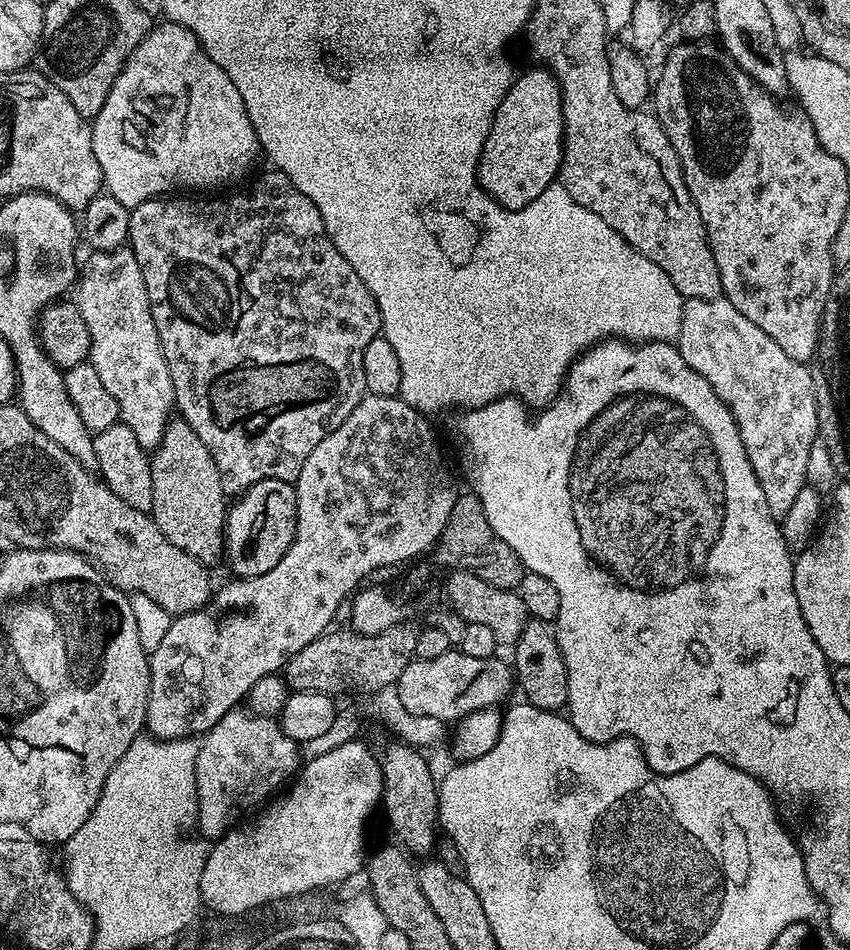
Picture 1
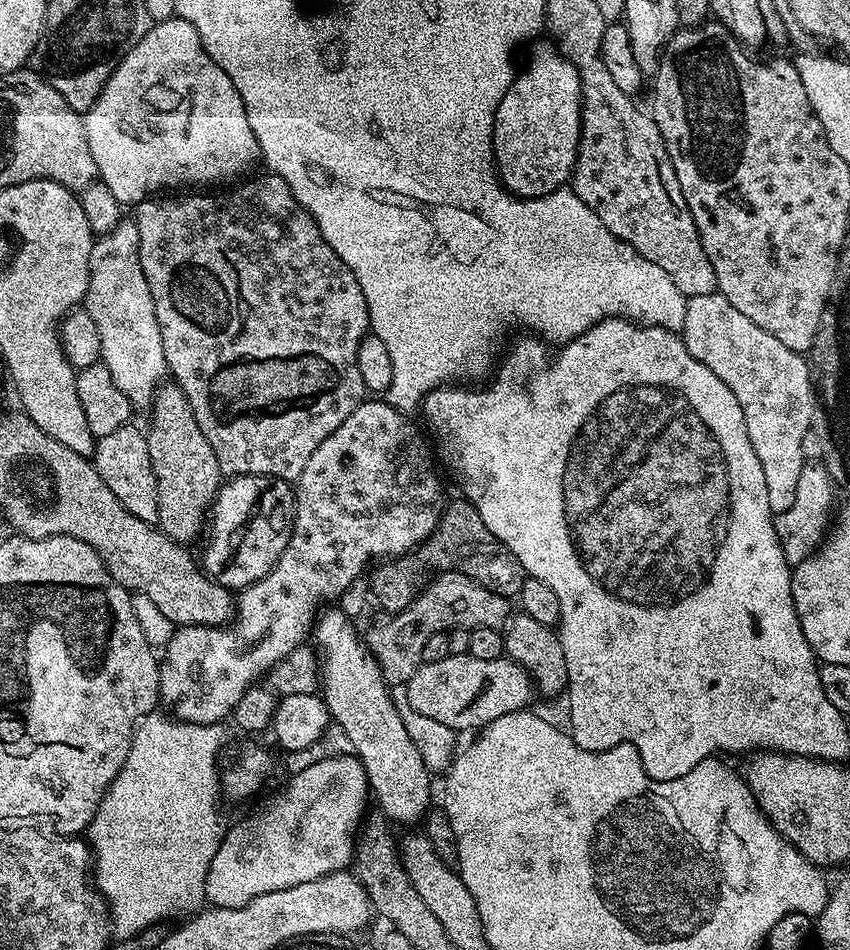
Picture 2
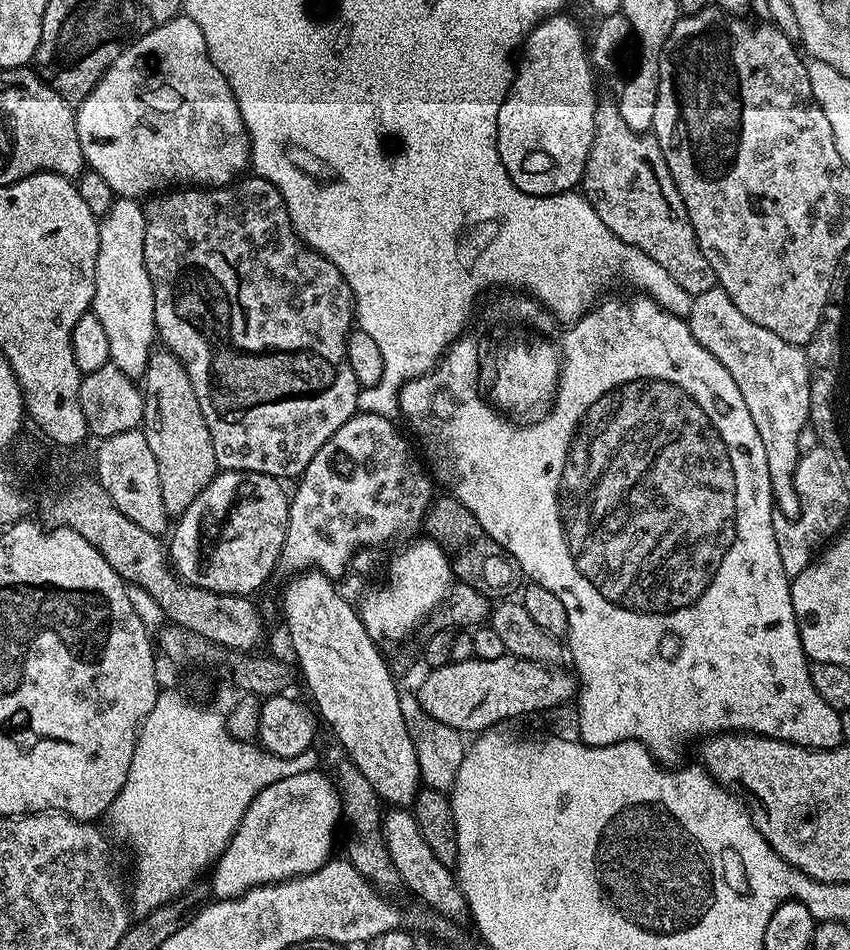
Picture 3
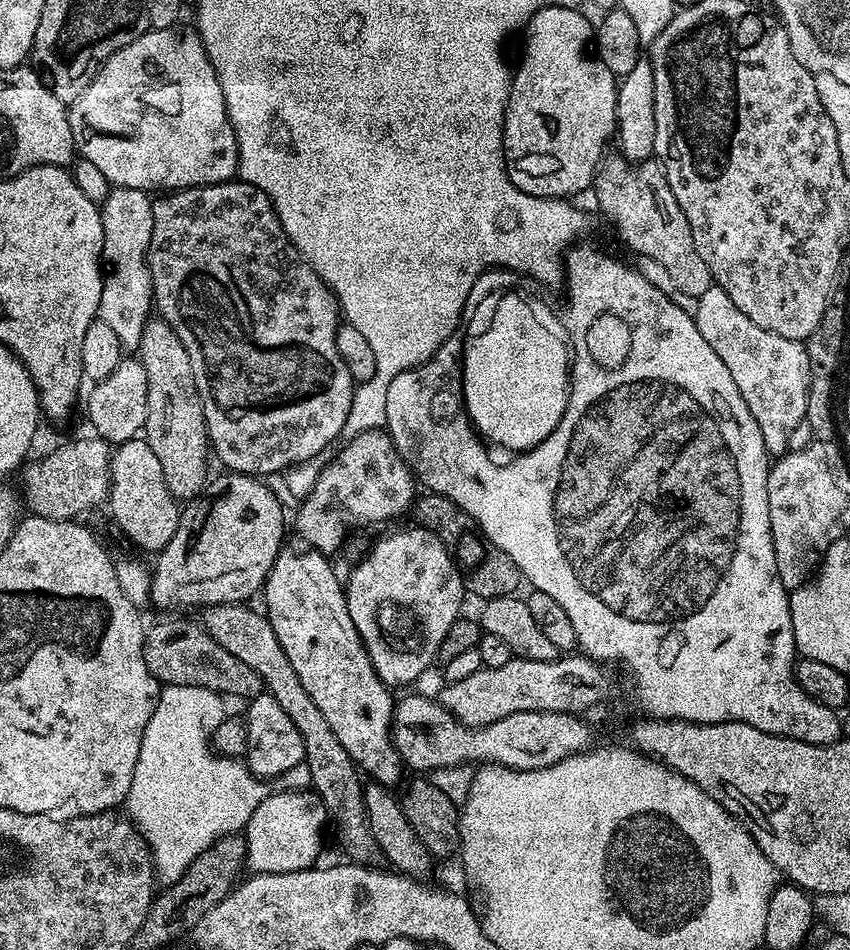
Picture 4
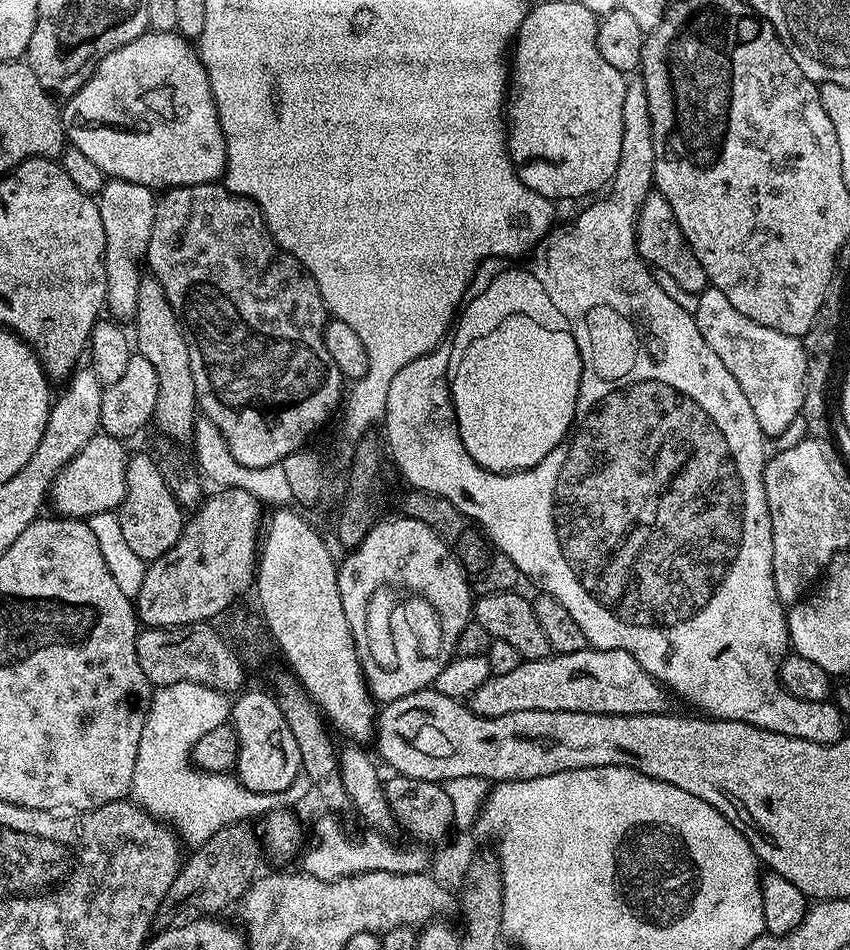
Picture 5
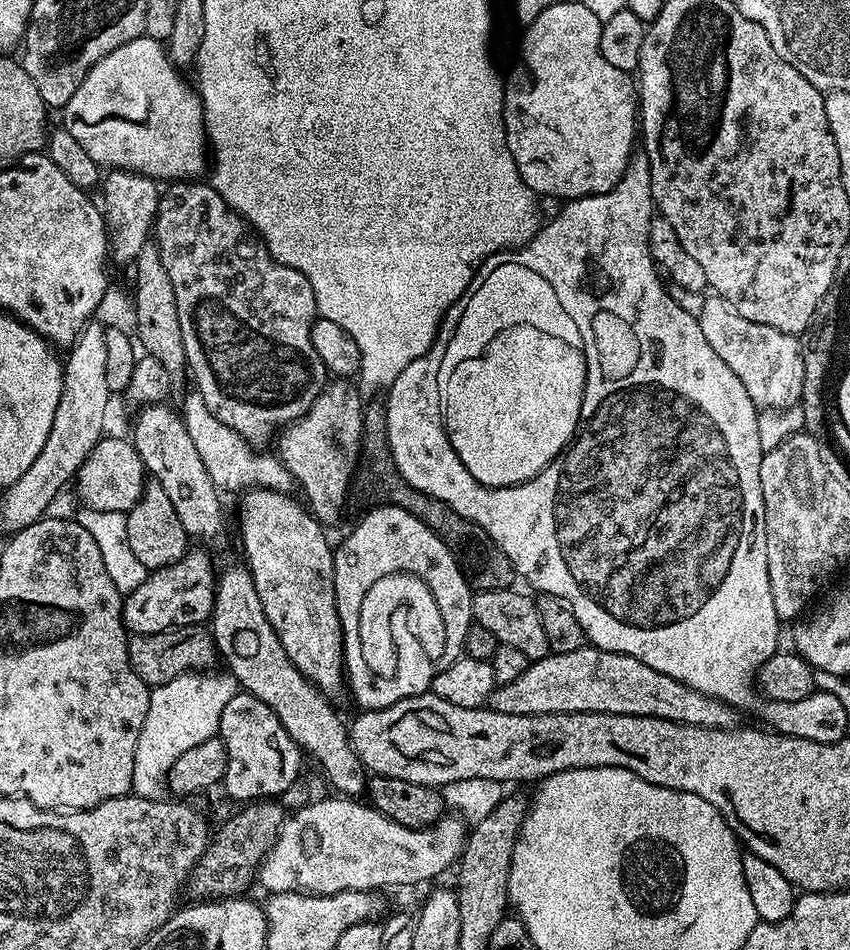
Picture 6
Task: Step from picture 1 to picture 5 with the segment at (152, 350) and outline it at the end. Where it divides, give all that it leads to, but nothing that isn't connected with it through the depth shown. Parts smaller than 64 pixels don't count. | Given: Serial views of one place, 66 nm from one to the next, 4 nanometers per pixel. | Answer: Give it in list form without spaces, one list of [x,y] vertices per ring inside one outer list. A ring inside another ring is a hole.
[[[105,179],[104,188],[98,193],[102,230],[104,231],[104,269],[106,270],[106,301],[109,309],[117,312],[115,315],[135,317],[138,302],[138,282],[142,269],[136,265],[136,260],[145,259],[150,230],[154,230],[154,214],[156,213],[157,193],[137,182],[117,179]]]

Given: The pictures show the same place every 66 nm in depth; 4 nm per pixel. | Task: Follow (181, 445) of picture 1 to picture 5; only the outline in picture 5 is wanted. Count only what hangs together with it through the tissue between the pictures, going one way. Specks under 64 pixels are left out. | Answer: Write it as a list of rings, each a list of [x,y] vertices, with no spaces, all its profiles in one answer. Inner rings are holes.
[[[151,274],[141,275],[138,282],[138,302],[136,303],[136,336],[134,332],[134,348],[139,356],[154,362],[154,371],[158,374],[158,402],[154,405],[154,428],[172,440],[186,441],[193,435],[193,428],[198,417],[196,391],[194,390],[194,374],[190,370],[190,346],[184,337],[184,327],[174,314],[170,302],[166,298],[166,290]]]

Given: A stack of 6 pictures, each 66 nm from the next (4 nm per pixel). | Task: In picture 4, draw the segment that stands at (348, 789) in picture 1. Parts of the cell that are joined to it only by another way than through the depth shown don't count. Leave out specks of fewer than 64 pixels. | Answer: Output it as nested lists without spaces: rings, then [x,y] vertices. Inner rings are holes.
[[[273,791],[250,814],[248,825],[243,830],[243,838],[246,842],[246,864],[253,873],[266,875],[282,874],[283,872],[302,871],[311,868],[317,863],[320,856],[320,835],[324,832],[324,824],[328,820],[328,812],[315,791]]]

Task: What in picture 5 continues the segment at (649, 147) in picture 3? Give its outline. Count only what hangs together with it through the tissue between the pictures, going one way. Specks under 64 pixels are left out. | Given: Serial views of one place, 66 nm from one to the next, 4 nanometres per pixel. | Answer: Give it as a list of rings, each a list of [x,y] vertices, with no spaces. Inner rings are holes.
[[[651,191],[640,207],[640,217],[636,220],[636,249],[644,263],[657,273],[665,272],[671,283],[677,284],[681,292],[701,293],[709,287],[706,270],[702,270],[702,262],[690,250],[682,230],[678,226],[678,218],[674,218],[674,210],[670,210],[670,202],[658,191]]]

